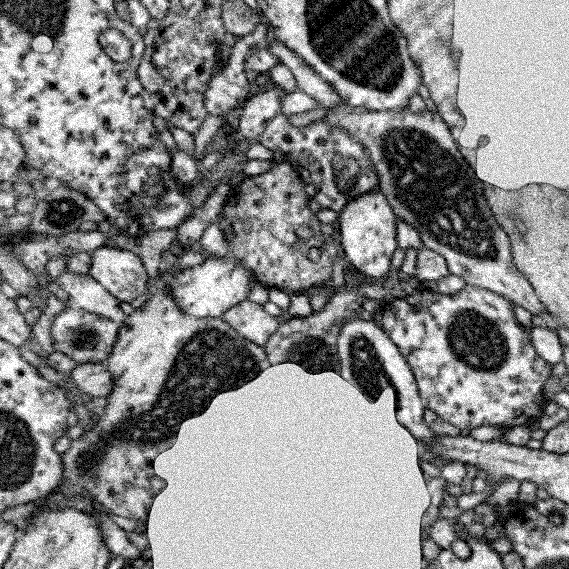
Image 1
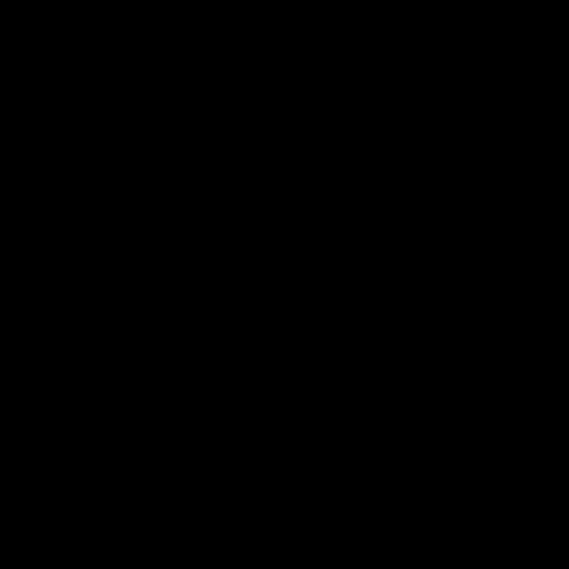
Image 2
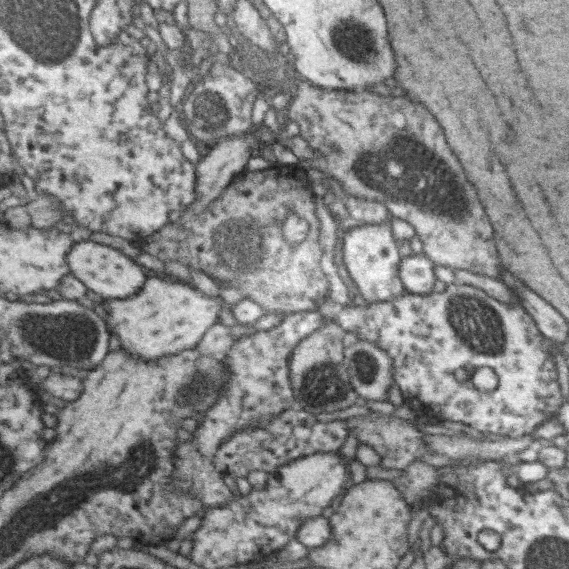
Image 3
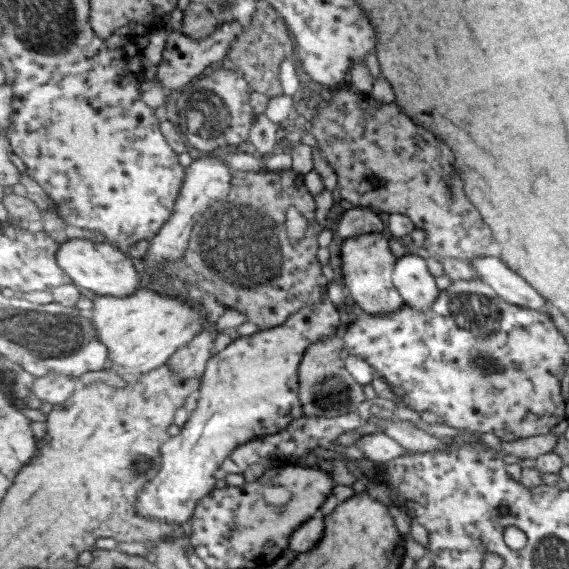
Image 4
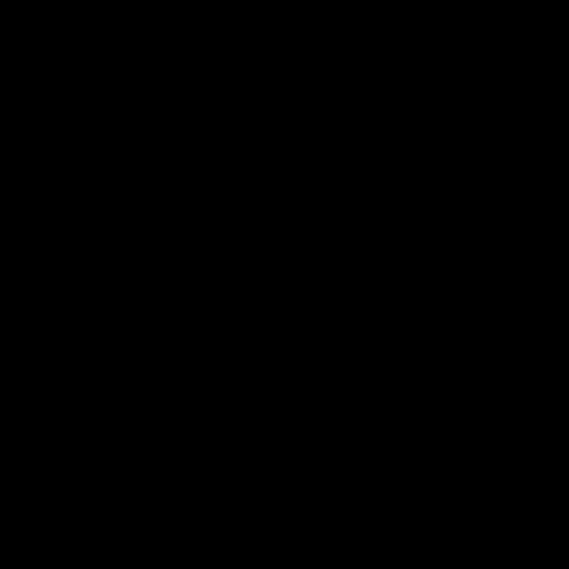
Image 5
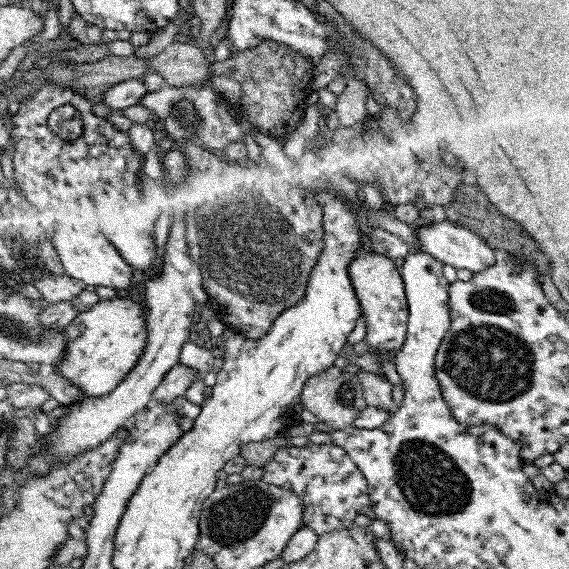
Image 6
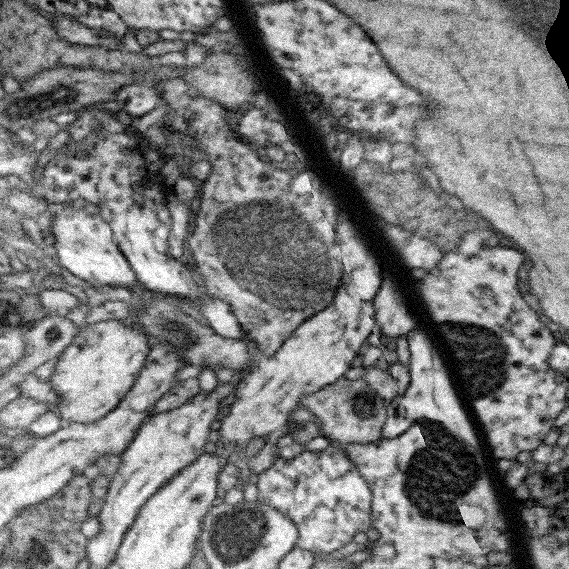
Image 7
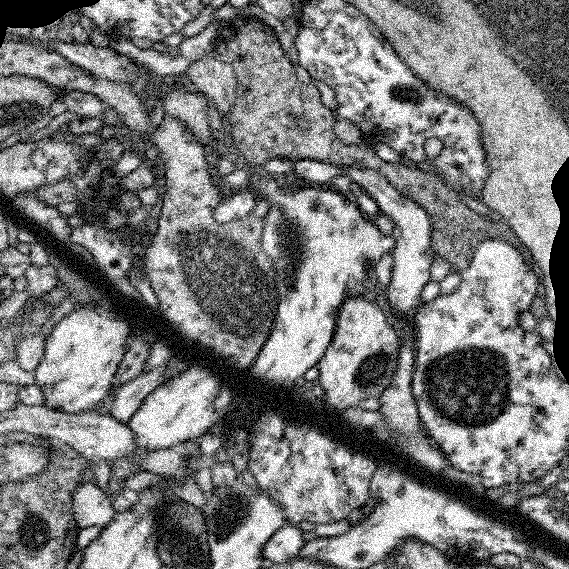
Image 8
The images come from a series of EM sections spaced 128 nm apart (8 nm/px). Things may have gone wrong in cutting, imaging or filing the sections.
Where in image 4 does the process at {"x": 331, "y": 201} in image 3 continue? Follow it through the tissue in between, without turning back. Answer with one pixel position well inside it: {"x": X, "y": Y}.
{"x": 354, "y": 221}

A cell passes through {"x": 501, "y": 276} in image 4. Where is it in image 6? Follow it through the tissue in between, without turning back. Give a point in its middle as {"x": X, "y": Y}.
{"x": 453, "y": 245}

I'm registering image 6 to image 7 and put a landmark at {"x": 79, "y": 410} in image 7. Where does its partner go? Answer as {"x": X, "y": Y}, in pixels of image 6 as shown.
{"x": 71, "y": 401}

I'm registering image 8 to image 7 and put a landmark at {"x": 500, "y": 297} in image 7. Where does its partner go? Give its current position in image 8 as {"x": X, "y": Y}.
{"x": 515, "y": 315}

